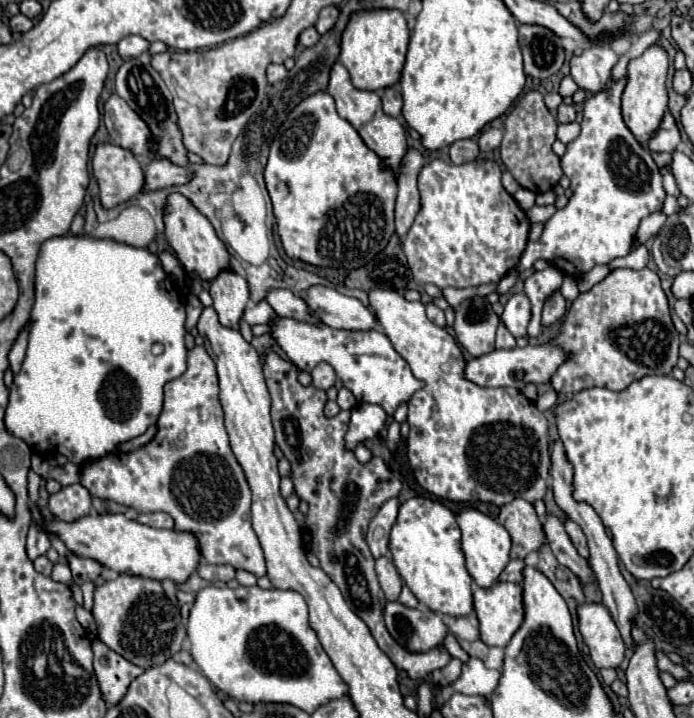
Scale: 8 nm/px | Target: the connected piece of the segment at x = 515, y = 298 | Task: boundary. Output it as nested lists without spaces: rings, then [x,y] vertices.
[[[513,294],[509,298],[509,302],[505,304],[501,320],[515,338],[525,336],[527,324],[531,320],[531,302],[529,302],[529,298],[525,294]]]

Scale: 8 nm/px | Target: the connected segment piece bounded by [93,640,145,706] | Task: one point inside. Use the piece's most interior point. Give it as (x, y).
(114, 674)

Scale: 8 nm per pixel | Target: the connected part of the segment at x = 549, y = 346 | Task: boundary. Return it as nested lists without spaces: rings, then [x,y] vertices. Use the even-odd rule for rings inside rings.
[[[553,342],[537,344],[537,346],[525,346],[525,348],[509,348],[509,350],[495,350],[491,354],[473,358],[467,362],[465,376],[467,380],[479,384],[479,386],[513,386],[523,390],[527,384],[549,384],[557,372],[557,368],[569,360],[569,352]]]

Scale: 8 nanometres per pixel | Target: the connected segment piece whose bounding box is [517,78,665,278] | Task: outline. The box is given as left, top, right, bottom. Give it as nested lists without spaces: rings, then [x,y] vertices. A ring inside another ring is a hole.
[[[621,78],[611,84],[611,88],[605,88],[591,98],[585,100],[585,110],[583,110],[583,122],[581,122],[581,134],[567,144],[567,152],[561,158],[561,166],[565,176],[571,180],[571,190],[573,196],[569,198],[569,204],[563,210],[557,210],[547,222],[541,238],[537,242],[529,242],[517,270],[529,270],[535,260],[543,258],[551,262],[555,268],[563,272],[563,276],[579,278],[587,274],[593,266],[597,264],[609,264],[611,260],[619,256],[627,256],[633,242],[635,242],[635,232],[641,222],[641,218],[649,216],[651,212],[661,208],[661,202],[665,198],[665,190],[661,184],[661,174],[659,166],[653,162],[651,152],[643,148],[635,136],[631,136],[629,128],[623,124],[621,116],[621,94],[625,90],[627,78]]]

